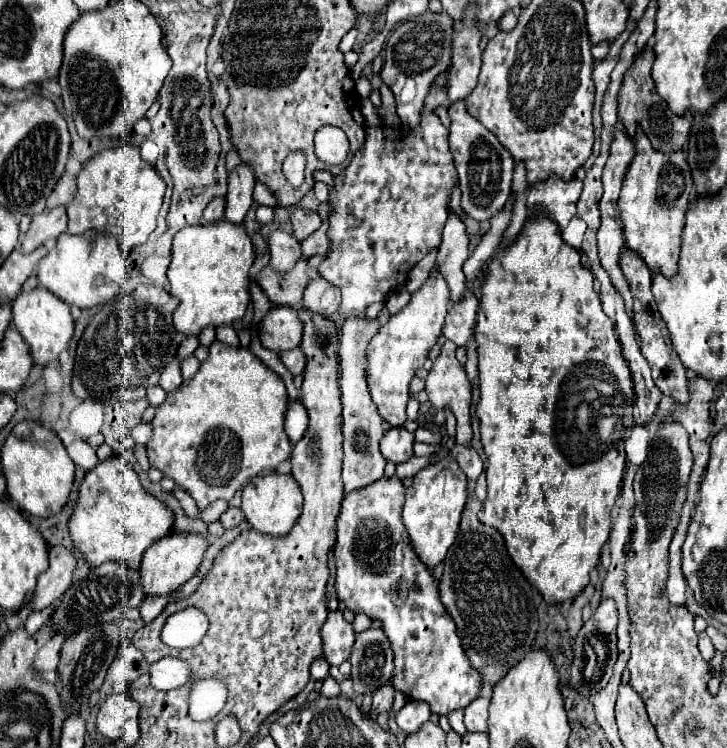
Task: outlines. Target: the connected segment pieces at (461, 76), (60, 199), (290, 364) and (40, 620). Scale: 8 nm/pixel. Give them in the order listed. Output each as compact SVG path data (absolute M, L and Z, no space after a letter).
M466 16L466 20L462 20L462 30L454 30L452 48L452 68L446 72L448 98L464 100L474 90L482 64L480 32L476 30L474 16Z
M64 172L64 176L58 180L56 188L52 190L52 194L46 200L46 208L54 208L54 206L68 206L72 202L76 194L76 176L70 172Z
M300 348L288 350L288 352L280 354L280 356L282 356L282 362L286 364L286 368L288 368L294 376L298 376L298 374L304 372L304 368L306 368L306 356L304 356L304 352L302 352Z
M52 606L44 608L44 612L30 612L30 616L26 620L26 630L28 632L38 630L40 626L44 626L48 622L48 616L52 616Z

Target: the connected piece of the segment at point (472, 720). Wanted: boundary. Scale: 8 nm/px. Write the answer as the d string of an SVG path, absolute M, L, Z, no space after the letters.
M480 694L464 712L464 724L468 732L488 732L488 704L490 704L490 694Z

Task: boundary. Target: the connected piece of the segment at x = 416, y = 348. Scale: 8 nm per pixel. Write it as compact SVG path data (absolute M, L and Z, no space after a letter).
M432 270L430 278L422 284L418 292L412 294L410 302L398 314L394 314L368 342L368 348L366 348L368 390L380 416L390 426L402 426L406 422L406 402L410 396L410 380L414 378L416 370L424 366L428 352L438 342L448 308L450 308L450 292L448 292L446 280L438 270Z

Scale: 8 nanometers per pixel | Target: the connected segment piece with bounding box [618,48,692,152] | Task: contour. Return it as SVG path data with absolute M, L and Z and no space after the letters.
M646 48L638 60L634 62L634 66L630 68L630 72L626 74L624 86L620 90L620 104L618 104L618 116L620 122L624 126L624 132L634 138L636 136L636 126L640 126L644 130L644 134L648 136L648 140L652 142L652 148L660 150L660 152L676 152L676 150L684 150L688 136L690 136L690 128L692 128L692 116L676 116L672 110L668 110L668 106L664 104L664 100L660 100L660 96L654 90L654 80L650 76L654 64L654 54L650 48Z

